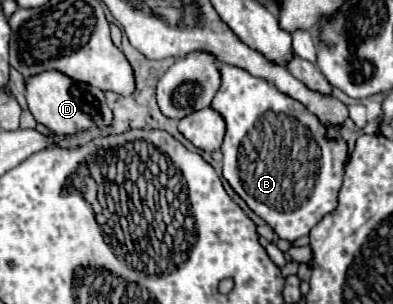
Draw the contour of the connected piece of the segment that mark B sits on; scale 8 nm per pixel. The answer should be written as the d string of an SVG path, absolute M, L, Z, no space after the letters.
M222 65L220 71L222 85L212 101L212 109L226 119L226 137L222 143L224 179L246 201L246 205L272 227L280 239L294 241L302 235L308 235L324 215L338 207L338 191L344 177L344 163L348 159L346 141L342 137L328 139L326 129L306 111L302 103L280 93L268 81L252 77L248 71L232 65Z

